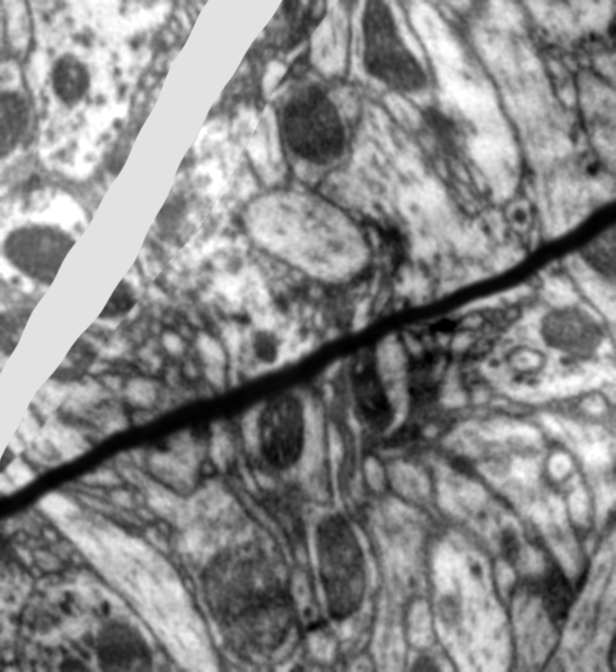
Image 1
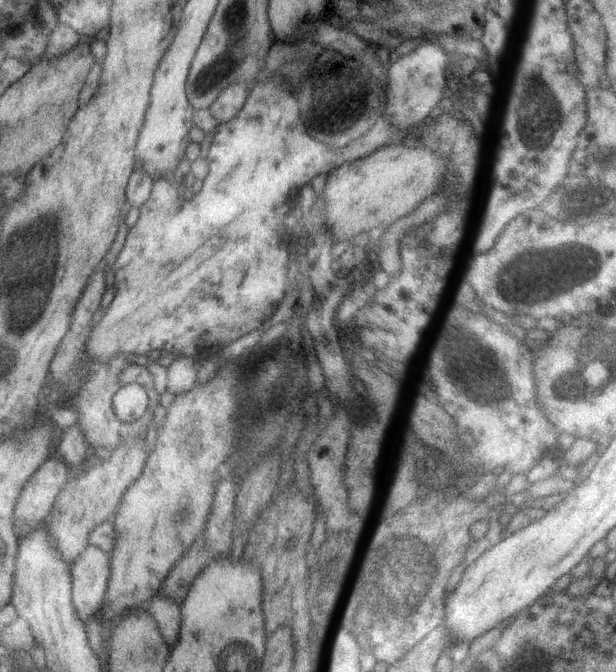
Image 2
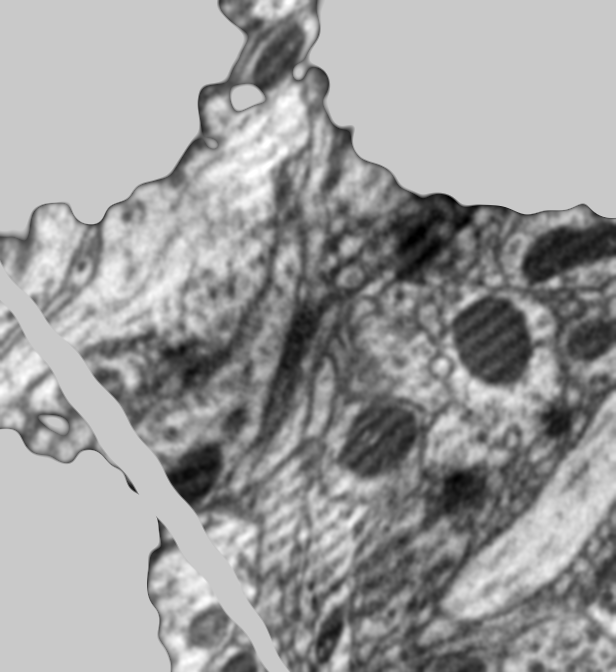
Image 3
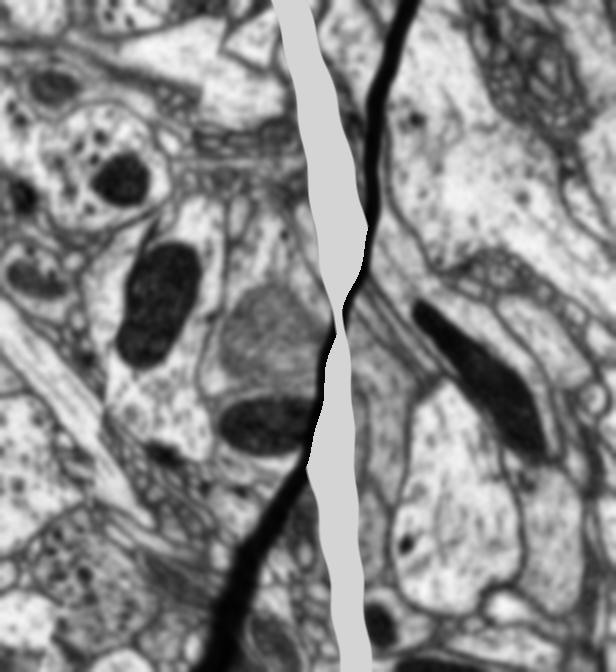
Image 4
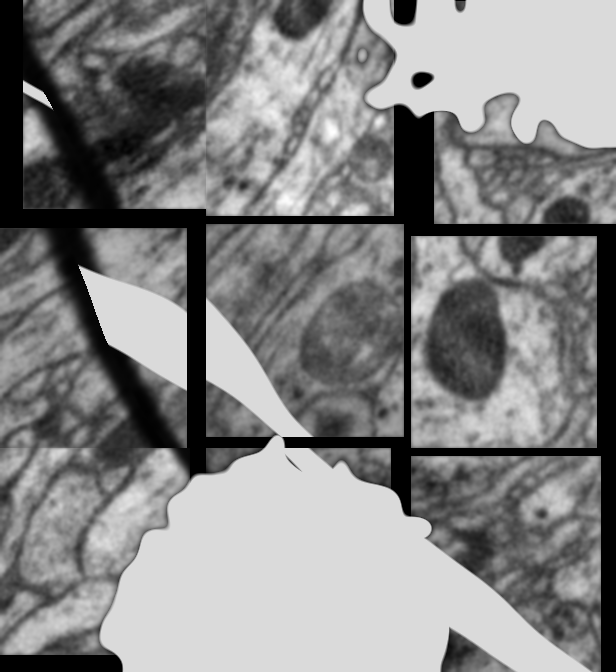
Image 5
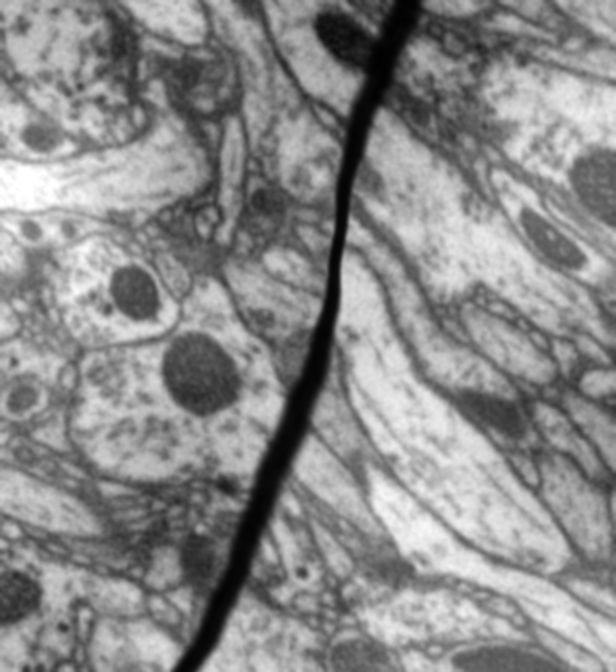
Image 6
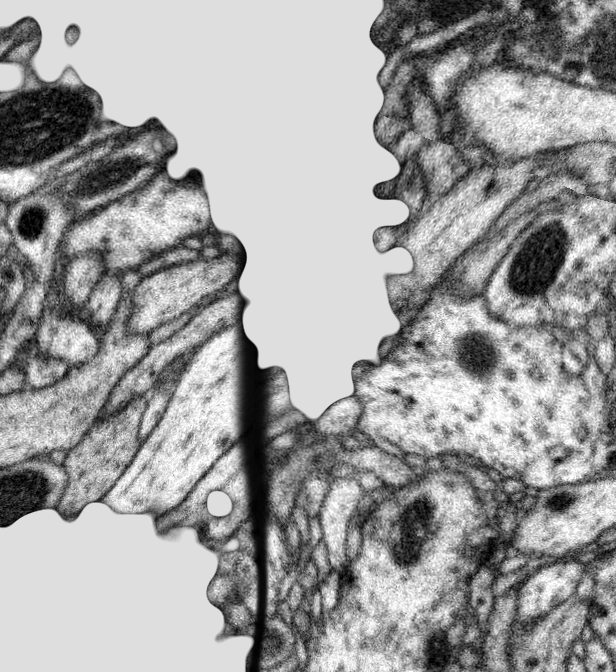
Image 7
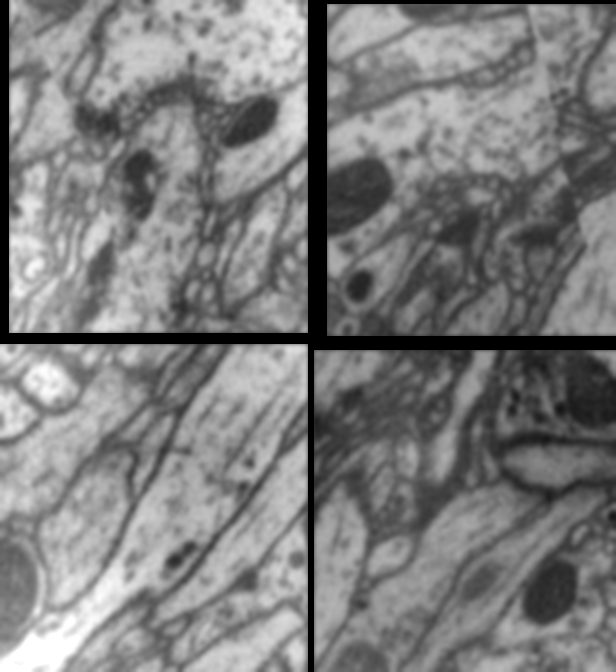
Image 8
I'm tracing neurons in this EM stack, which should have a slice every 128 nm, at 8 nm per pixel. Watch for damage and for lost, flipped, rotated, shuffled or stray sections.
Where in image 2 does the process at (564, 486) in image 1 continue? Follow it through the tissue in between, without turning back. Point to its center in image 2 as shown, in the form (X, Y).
(91, 574)

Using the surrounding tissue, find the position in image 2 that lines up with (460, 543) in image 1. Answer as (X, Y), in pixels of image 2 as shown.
(214, 606)

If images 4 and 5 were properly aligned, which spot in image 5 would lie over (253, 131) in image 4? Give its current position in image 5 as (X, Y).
(438, 161)

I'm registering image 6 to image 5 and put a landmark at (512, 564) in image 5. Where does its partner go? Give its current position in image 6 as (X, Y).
(178, 576)

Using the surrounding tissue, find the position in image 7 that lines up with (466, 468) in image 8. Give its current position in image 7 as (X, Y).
(444, 105)

